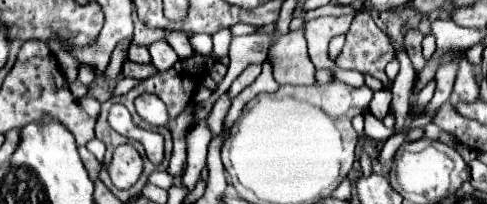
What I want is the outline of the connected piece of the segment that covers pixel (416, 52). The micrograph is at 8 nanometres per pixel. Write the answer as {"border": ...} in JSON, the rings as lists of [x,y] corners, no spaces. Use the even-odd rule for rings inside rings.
{"border":[[[410,30],[408,34],[406,34],[406,38],[404,38],[404,46],[406,46],[406,52],[408,52],[408,56],[410,56],[410,60],[412,60],[412,66],[414,66],[414,72],[416,72],[416,76],[422,72],[422,68],[426,66],[426,60],[424,60],[424,56],[422,56],[422,34],[418,32],[418,30]]]}

